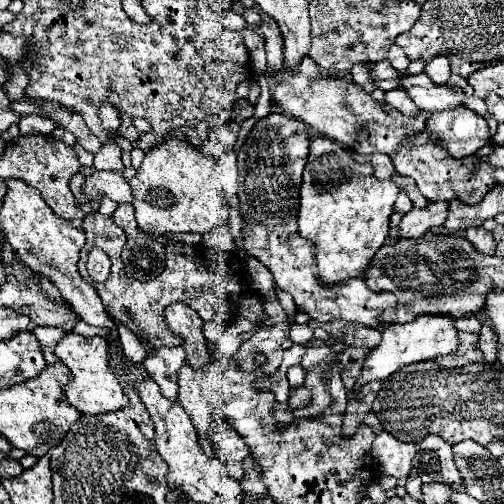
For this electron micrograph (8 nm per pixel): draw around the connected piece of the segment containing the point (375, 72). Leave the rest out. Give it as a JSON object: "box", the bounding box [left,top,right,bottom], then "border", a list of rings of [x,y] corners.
{"box":[370,59,400,91],"border":[[[386,59],[378,61],[378,63],[372,63],[370,73],[372,73],[372,79],[374,79],[376,87],[380,87],[384,91],[400,89],[400,71],[396,71]]]}

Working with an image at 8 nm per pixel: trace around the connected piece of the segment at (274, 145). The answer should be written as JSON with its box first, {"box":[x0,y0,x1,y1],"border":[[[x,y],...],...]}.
{"box":[238,113,396,327],"border":[[[270,113],[262,119],[256,121],[256,125],[250,129],[244,145],[238,151],[238,197],[240,197],[240,209],[242,217],[246,223],[246,243],[244,249],[250,257],[256,257],[272,275],[276,285],[290,293],[298,311],[308,313],[312,319],[318,321],[330,321],[330,319],[344,319],[352,323],[360,323],[366,327],[380,327],[380,311],[384,309],[394,309],[396,297],[392,293],[374,293],[366,287],[362,277],[348,279],[348,283],[336,283],[336,285],[326,285],[320,281],[316,273],[316,247],[312,247],[312,241],[306,241],[304,237],[298,235],[296,227],[296,215],[300,209],[300,179],[302,171],[306,167],[308,159],[308,149],[310,149],[310,139],[306,125],[298,121],[296,117],[284,115],[284,113]]]}

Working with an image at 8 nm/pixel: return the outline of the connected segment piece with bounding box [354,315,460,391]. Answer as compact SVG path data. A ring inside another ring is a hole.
M418 315L412 323L386 325L382 331L382 343L374 347L368 359L364 361L368 369L362 369L354 391L358 391L358 387L362 387L368 381L376 381L376 379L382 381L406 365L436 359L440 355L448 355L458 349L458 343L460 343L458 329L454 327L454 319L450 315Z

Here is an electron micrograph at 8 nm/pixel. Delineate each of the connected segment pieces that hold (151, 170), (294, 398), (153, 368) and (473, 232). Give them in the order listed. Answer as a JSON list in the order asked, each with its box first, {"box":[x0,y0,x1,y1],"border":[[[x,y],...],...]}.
[{"box":[130,139,228,235],"border":[[[166,139],[160,147],[146,153],[136,177],[130,181],[134,191],[136,221],[142,231],[164,235],[164,233],[208,233],[218,225],[228,223],[228,203],[220,189],[218,161],[212,155],[198,151],[194,145],[180,139]]]},{"box":[288,389,310,409],"border":[[[298,389],[298,391],[294,391],[294,393],[290,393],[290,399],[288,399],[288,403],[290,403],[290,407],[292,409],[296,409],[296,407],[302,407],[302,405],[306,405],[310,401],[310,393],[306,391],[306,389]]]},{"box":[142,347,186,401],"border":[[[150,347],[148,357],[142,361],[148,375],[158,383],[164,397],[178,401],[178,371],[186,363],[186,353],[182,347]]]},{"box":[464,227,496,255],"border":[[[470,227],[470,229],[464,229],[464,237],[484,255],[494,255],[494,249],[496,249],[496,243],[492,239],[492,233],[488,233],[484,227]]]}]

